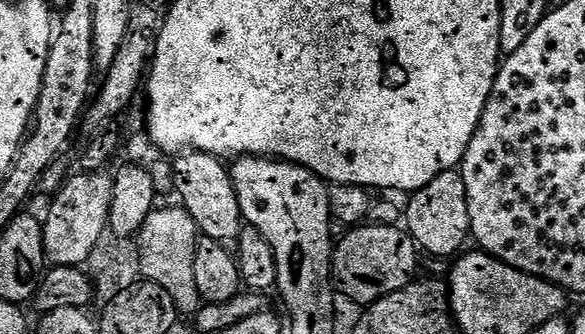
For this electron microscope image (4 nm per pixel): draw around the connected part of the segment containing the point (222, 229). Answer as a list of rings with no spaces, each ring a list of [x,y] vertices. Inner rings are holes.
[[[185,149],[173,160],[174,182],[182,198],[181,203],[196,220],[197,229],[222,245],[235,243],[240,237],[243,216],[227,165],[217,156],[192,149]]]

